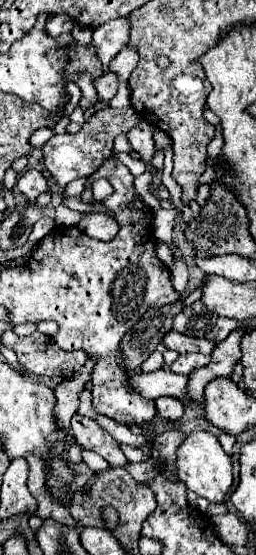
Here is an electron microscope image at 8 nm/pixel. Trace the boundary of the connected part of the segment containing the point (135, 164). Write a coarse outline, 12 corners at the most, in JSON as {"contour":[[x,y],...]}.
{"contour":[[129,155],[117,157],[131,169],[133,175],[145,171],[141,159],[131,159]]}

